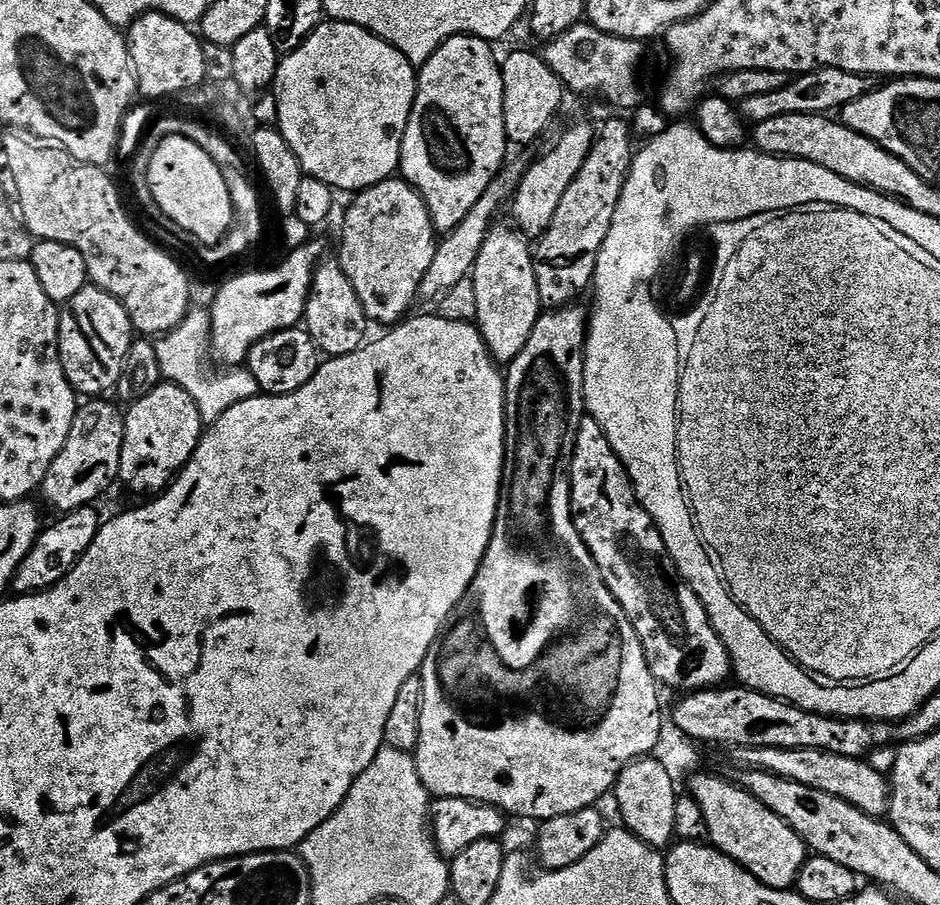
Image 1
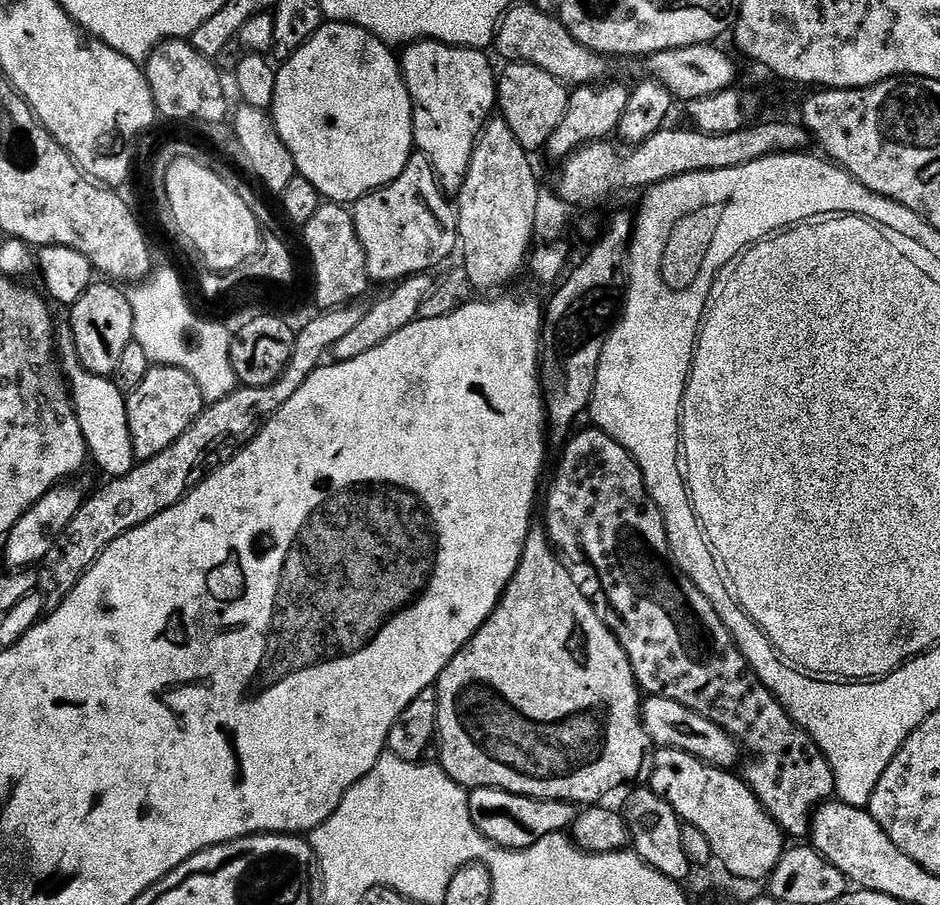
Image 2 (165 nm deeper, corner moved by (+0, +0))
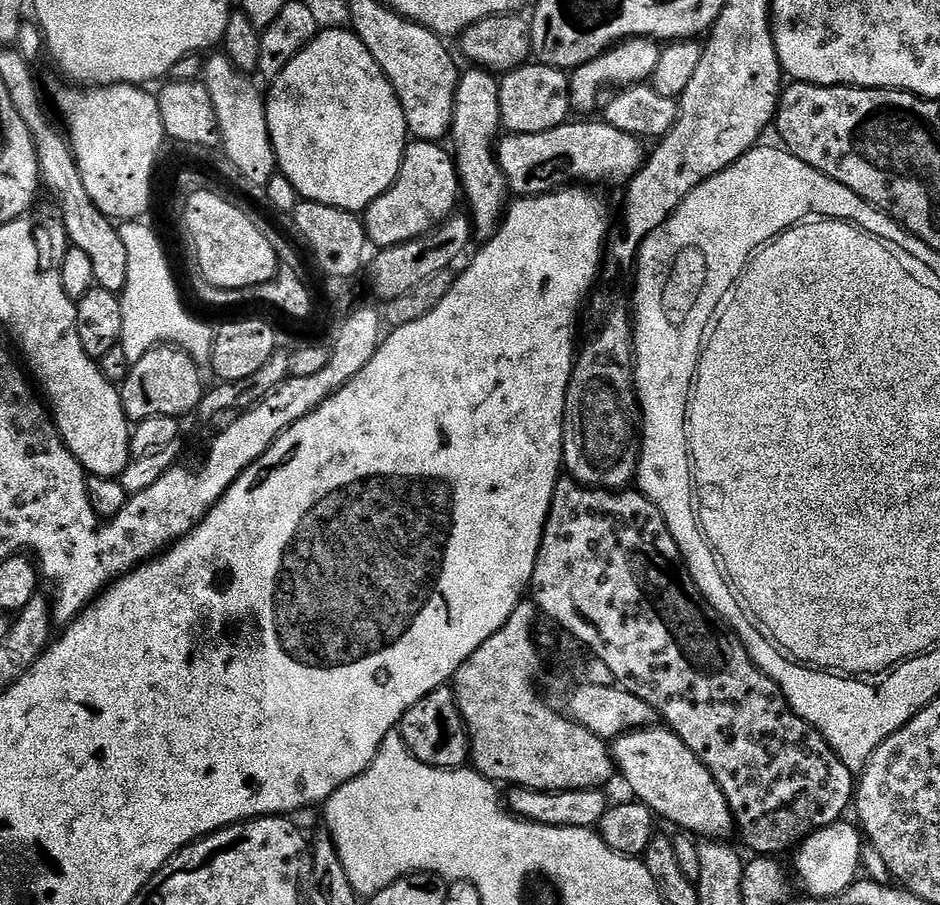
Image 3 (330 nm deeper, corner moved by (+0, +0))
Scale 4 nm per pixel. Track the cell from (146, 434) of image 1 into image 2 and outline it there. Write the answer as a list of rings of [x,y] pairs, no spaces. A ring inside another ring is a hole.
[[[170,365],[149,367],[148,373],[140,385],[126,396],[128,401],[128,425],[132,449],[137,461],[154,458],[154,454],[162,454],[198,418],[198,414],[206,407],[202,391],[197,382],[186,372]]]

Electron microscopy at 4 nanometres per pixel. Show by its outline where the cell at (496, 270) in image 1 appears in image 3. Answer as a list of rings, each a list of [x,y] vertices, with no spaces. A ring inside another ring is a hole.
[[[473,67],[473,72],[465,71],[460,77],[456,87],[456,109],[452,119],[452,132],[456,136],[456,148],[454,147],[454,159],[460,173],[460,187],[463,199],[468,199],[472,207],[470,219],[474,225],[477,237],[487,238],[493,236],[500,226],[500,221],[506,211],[506,205],[510,200],[510,185],[500,168],[500,162],[496,158],[496,145],[502,132],[500,122],[500,81],[493,73],[479,67]]]

